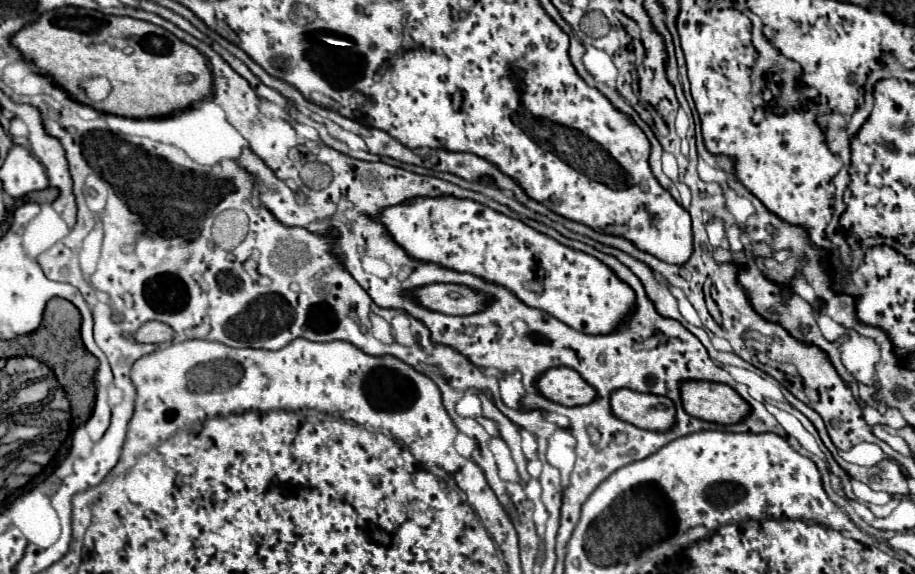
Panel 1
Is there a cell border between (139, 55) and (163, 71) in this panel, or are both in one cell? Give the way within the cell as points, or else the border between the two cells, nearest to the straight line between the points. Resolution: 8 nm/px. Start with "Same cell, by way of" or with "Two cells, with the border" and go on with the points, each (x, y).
Same cell, by way of (150, 65)

